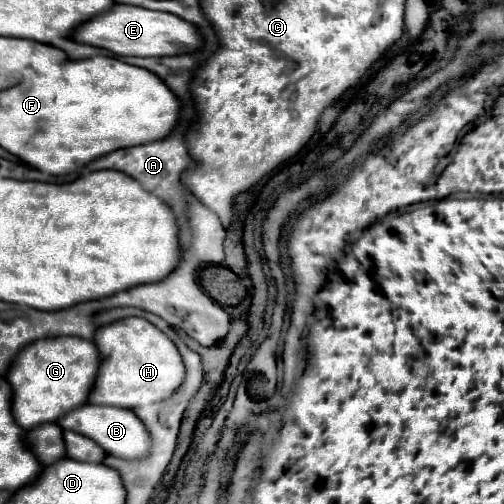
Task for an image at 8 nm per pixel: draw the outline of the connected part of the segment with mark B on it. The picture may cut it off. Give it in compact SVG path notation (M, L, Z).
M83 404L79 410L75 410L75 412L71 410L71 414L67 414L67 418L59 420L57 424L63 430L73 430L73 432L79 432L79 434L95 440L107 454L113 454L123 460L143 458L151 448L151 436L147 432L147 428L131 410L123 410L123 408L115 408L115 406Z

